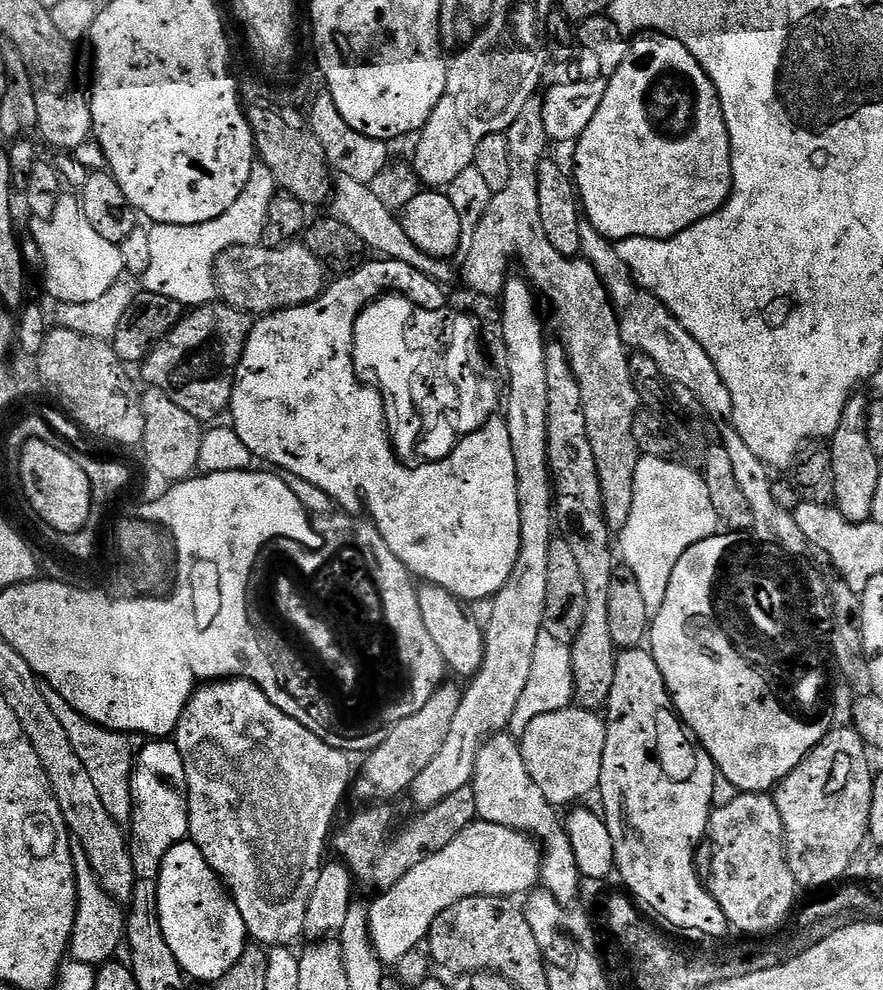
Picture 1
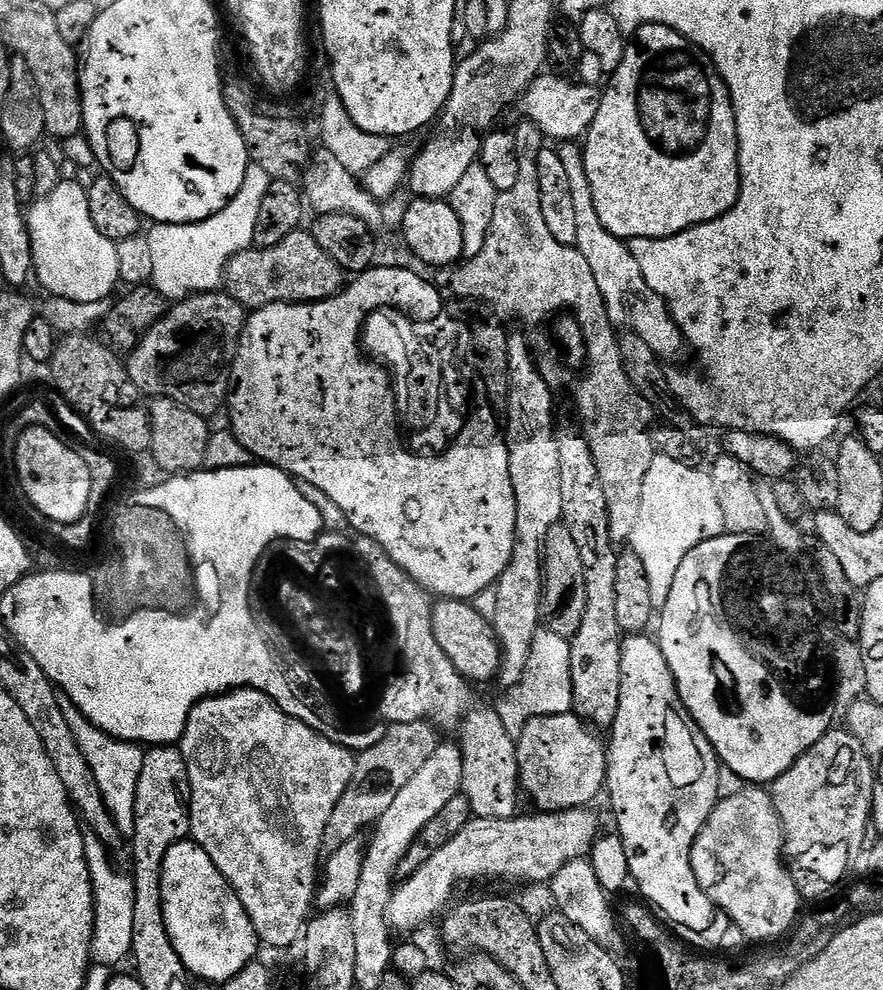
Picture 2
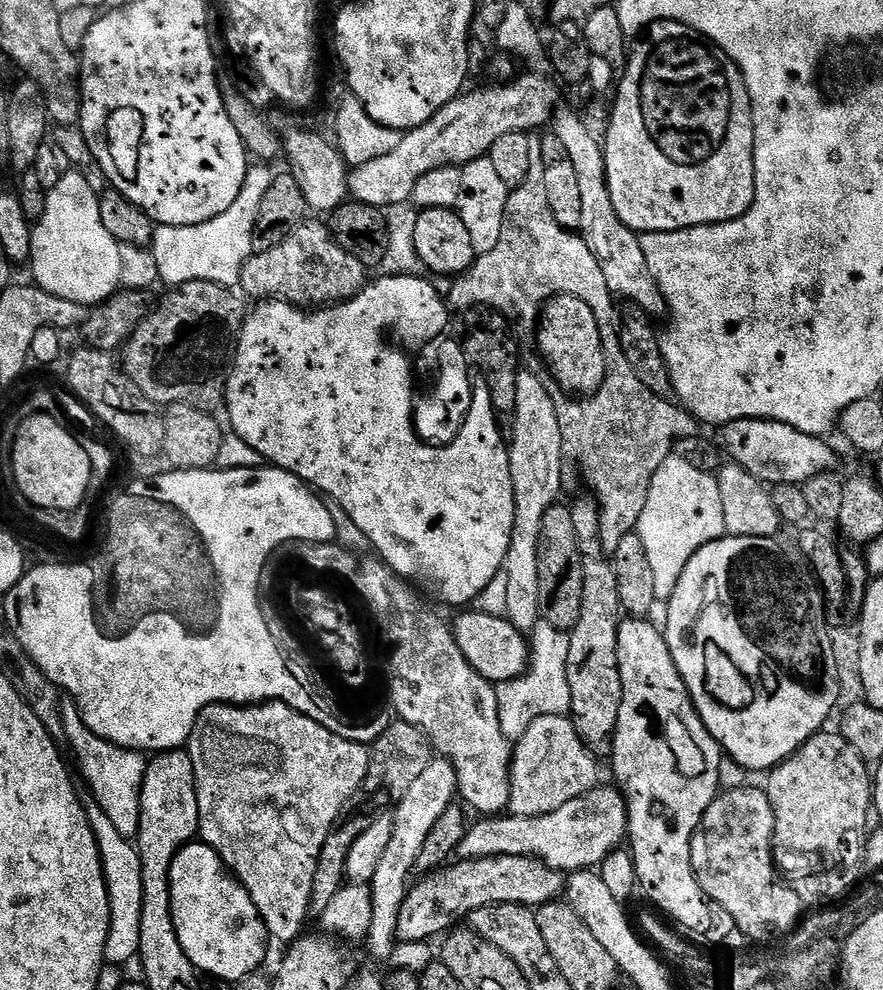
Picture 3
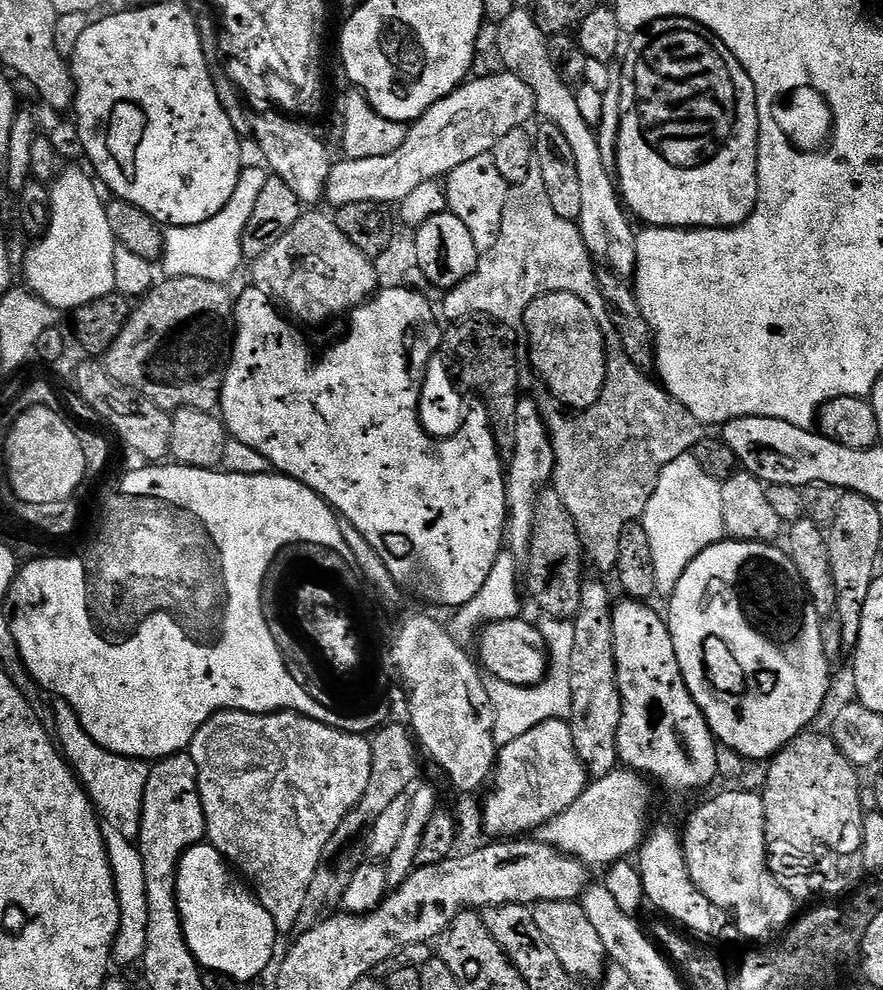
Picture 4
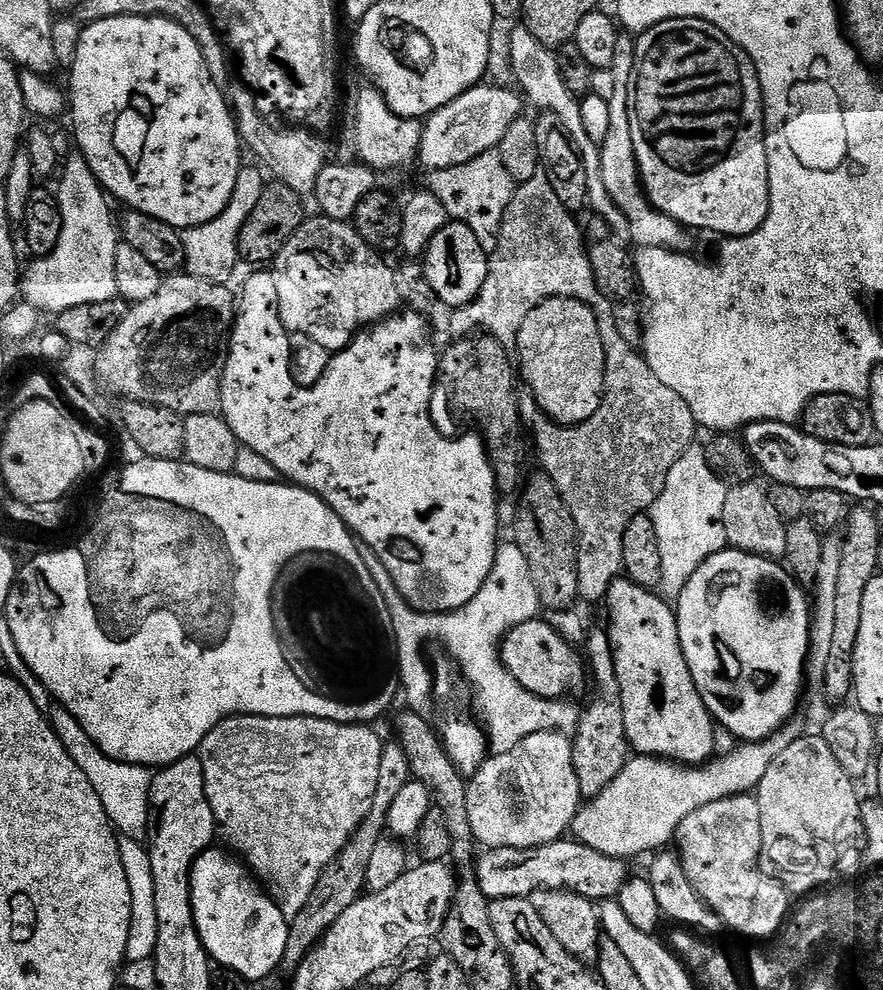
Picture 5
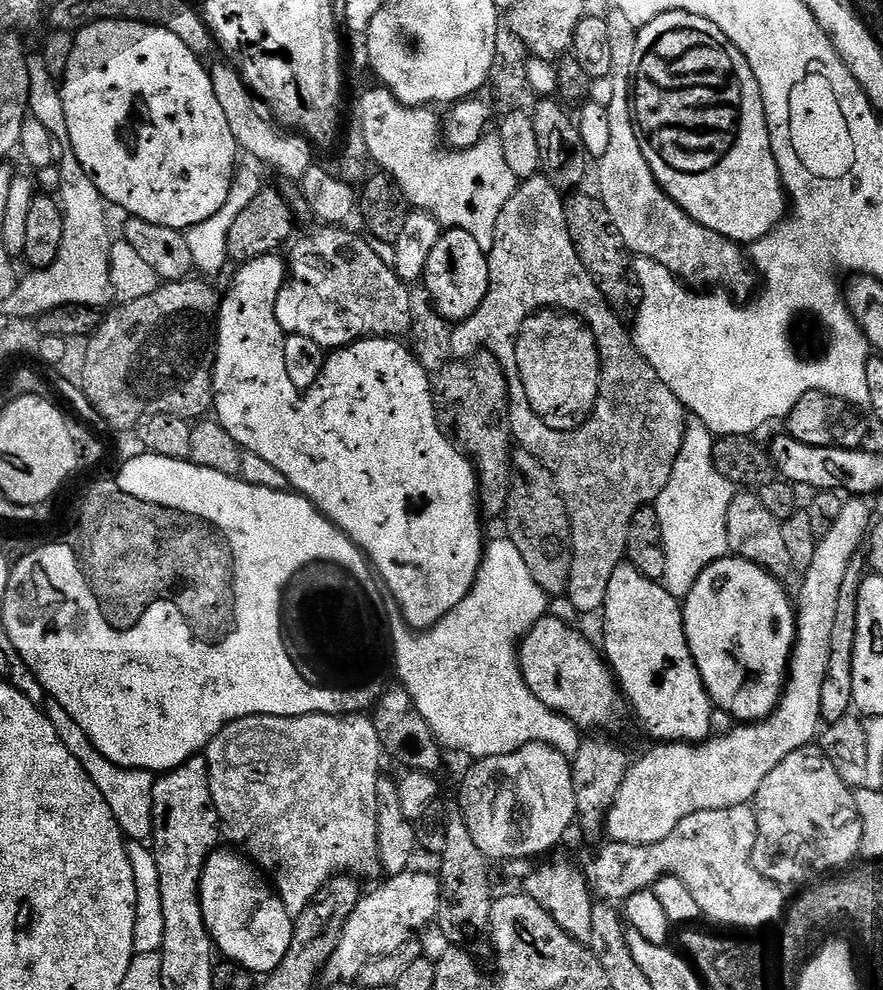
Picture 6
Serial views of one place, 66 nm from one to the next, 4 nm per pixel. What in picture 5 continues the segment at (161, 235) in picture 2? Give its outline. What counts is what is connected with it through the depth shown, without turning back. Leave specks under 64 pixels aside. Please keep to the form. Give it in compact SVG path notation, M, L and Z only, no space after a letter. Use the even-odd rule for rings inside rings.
M248 164L243 165L238 174L238 181L234 186L234 194L227 204L226 210L210 223L185 229L181 233L185 267L189 275L206 278L208 281L216 283L229 283L231 281L230 276L236 264L238 265L239 259L237 236L242 224L256 207L266 183L265 173L260 168L259 170L248 166Z

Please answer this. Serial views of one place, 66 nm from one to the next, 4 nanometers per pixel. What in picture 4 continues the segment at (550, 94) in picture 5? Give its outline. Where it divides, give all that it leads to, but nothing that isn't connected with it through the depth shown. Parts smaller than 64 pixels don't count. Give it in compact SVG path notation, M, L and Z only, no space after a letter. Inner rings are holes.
M524 8L510 14L496 32L496 48L504 64L503 69L530 87L537 115L543 121L558 126L574 153L582 199L582 214L578 223L588 252L597 261L606 262L613 273L624 278L631 277L637 264L637 233L632 230L631 219L623 207L613 175L602 162L595 131L579 113L575 91L562 80L550 56L545 42L546 34L538 27L535 15L531 11L524 11Z

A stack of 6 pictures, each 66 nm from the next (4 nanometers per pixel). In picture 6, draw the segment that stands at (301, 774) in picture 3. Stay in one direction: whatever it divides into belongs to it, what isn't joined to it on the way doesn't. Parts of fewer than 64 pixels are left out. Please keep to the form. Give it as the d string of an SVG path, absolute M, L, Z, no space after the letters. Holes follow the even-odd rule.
M314 714L313 716L247 716L225 726L209 742L206 749L208 781L210 782L212 804L215 806L220 819L220 830L223 839L232 843L229 845L243 850L247 859L251 860L257 868L267 873L274 885L276 895L284 903L288 912L299 914L304 908L307 908L327 889L328 881L332 877L341 874L351 874L356 878L381 875L380 846L378 842L380 799L376 789L382 778L380 756L382 757L380 735L375 723L364 714L355 716L323 716L322 714Z

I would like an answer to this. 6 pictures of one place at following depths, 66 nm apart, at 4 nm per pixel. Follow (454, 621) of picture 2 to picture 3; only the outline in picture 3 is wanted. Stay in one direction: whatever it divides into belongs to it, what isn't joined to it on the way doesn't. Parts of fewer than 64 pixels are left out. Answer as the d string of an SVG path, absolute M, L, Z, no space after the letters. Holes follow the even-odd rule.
M472 610L461 611L464 613L457 618L456 624L453 623L451 625L452 637L455 638L458 650L462 652L466 658L466 662L470 664L477 674L482 678L486 678L488 683L493 686L505 684L511 680L517 680L519 676L523 676L530 667L530 644L526 639L525 633L513 627L511 622L503 615L487 616L484 612L468 611Z

